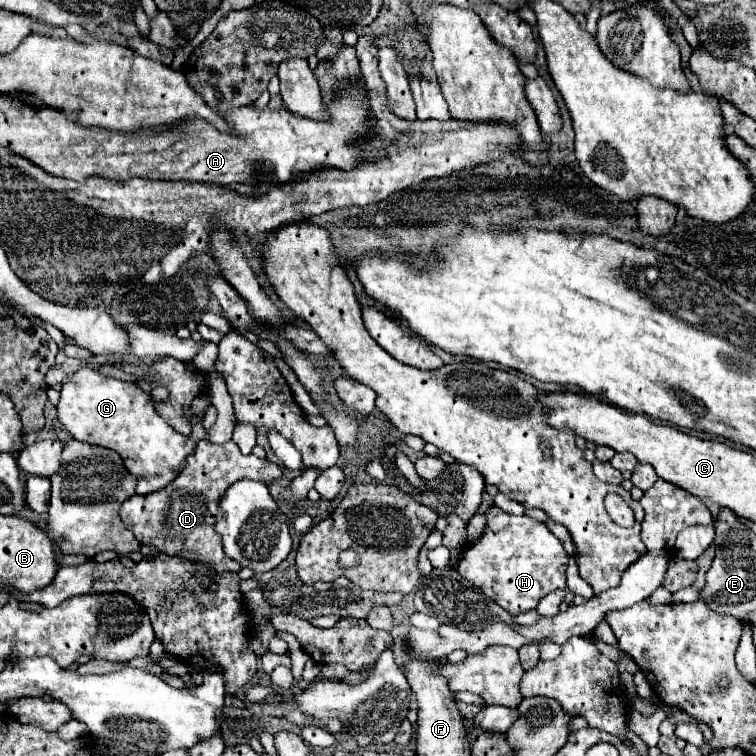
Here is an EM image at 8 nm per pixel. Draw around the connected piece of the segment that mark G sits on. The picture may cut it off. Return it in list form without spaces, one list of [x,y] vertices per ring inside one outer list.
[[[89,366],[77,370],[63,384],[57,416],[75,440],[115,450],[123,458],[127,470],[139,478],[137,494],[151,494],[171,484],[181,472],[185,456],[195,452],[197,446],[193,436],[183,436],[165,422],[155,410],[151,396],[137,384],[101,376]]]

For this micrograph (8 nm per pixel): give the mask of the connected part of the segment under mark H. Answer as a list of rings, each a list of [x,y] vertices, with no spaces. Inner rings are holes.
[[[497,506],[487,512],[487,528],[479,542],[463,550],[457,572],[475,584],[487,598],[495,600],[511,614],[533,610],[543,596],[565,588],[567,552],[559,538],[543,522],[529,516],[513,516]]]

